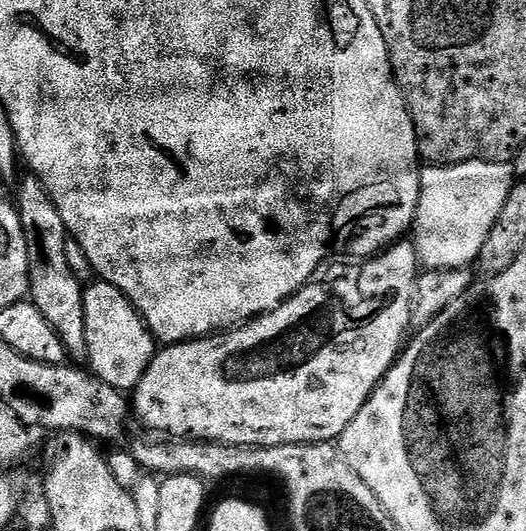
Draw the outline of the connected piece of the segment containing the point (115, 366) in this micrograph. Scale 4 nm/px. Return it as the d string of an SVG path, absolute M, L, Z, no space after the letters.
M94 280L84 288L83 310L85 311L85 343L87 344L86 364L90 372L96 377L100 377L109 387L122 389L124 391L134 391L137 383L149 371L149 363L153 363L157 352L157 342L147 324L143 322L143 316L133 307L133 303L113 283L108 281Z

